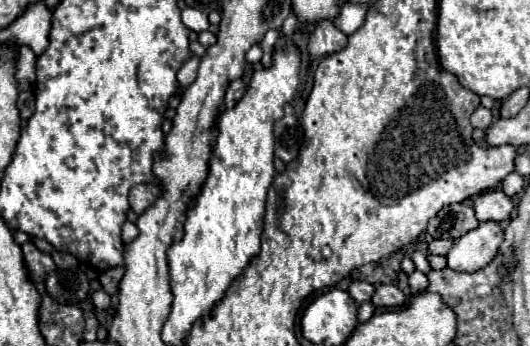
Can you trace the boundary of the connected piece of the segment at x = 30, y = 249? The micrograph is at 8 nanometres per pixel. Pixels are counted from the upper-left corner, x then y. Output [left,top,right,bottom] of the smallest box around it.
[22,242,56,282]

